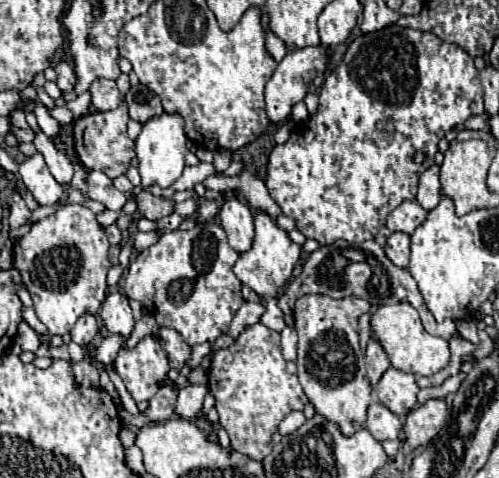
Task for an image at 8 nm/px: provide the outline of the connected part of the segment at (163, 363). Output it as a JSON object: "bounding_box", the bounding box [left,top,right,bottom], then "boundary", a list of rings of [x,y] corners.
{"bounding_box":[114,336,170,402],"boundary":[[[144,336],[134,348],[120,348],[114,370],[136,402],[150,400],[168,380],[170,364],[156,336]]]}

